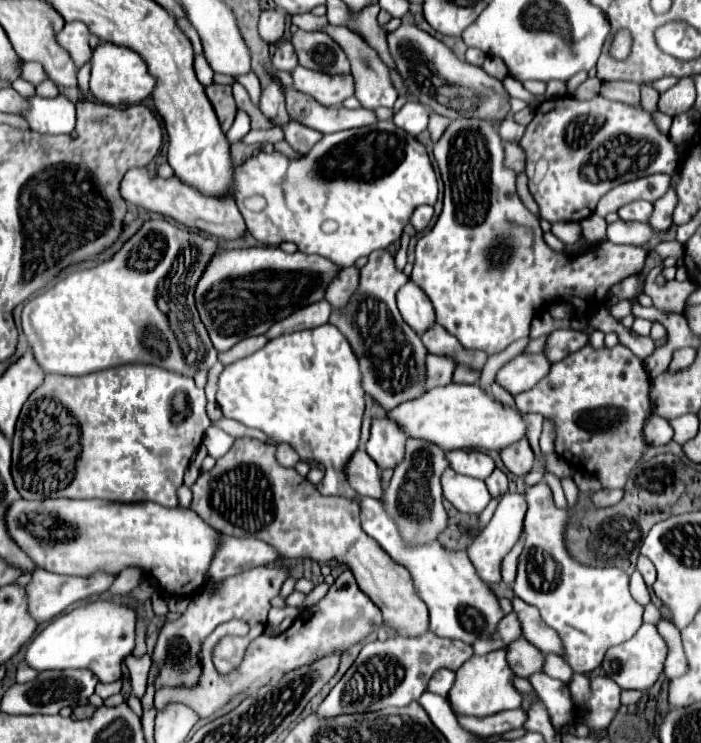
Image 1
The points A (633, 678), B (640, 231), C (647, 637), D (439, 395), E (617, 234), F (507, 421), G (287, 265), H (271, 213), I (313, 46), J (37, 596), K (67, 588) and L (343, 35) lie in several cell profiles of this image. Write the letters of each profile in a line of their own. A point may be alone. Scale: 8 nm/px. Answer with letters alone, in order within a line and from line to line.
A C
B E
D F
G
H
I
J K
L

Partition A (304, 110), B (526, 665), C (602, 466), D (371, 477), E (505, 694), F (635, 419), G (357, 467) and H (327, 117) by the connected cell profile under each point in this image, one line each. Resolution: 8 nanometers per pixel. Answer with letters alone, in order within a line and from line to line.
A H
B
C F
D G
E

